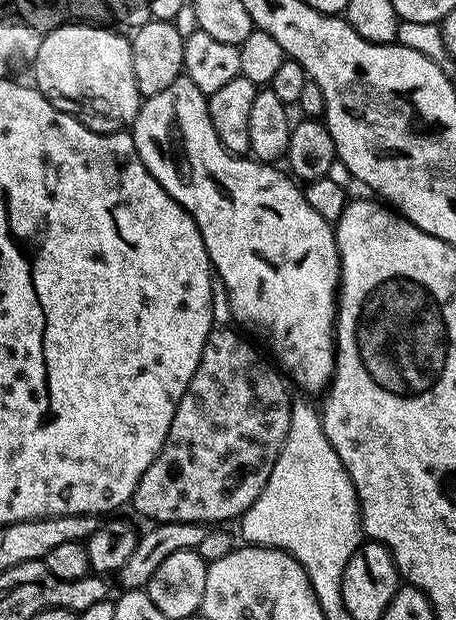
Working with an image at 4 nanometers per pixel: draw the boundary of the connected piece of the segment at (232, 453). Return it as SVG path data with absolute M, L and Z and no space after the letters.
M214 326L207 334L207 342L203 342L203 354L199 358L199 366L195 366L195 374L175 410L175 418L171 418L171 426L159 454L147 466L143 478L139 478L139 486L135 486L135 494L131 501L131 508L134 508L141 516L146 516L149 522L158 524L167 523L193 523L204 526L221 526L226 522L224 520L236 521L263 494L263 486L267 486L267 478L271 478L271 466L275 466L275 458L279 458L279 450L287 438L287 430L291 426L291 410L294 401L289 400L289 388L286 377L268 359L257 353L257 348L249 340L244 340L240 336L240 331L232 332L229 326Z

